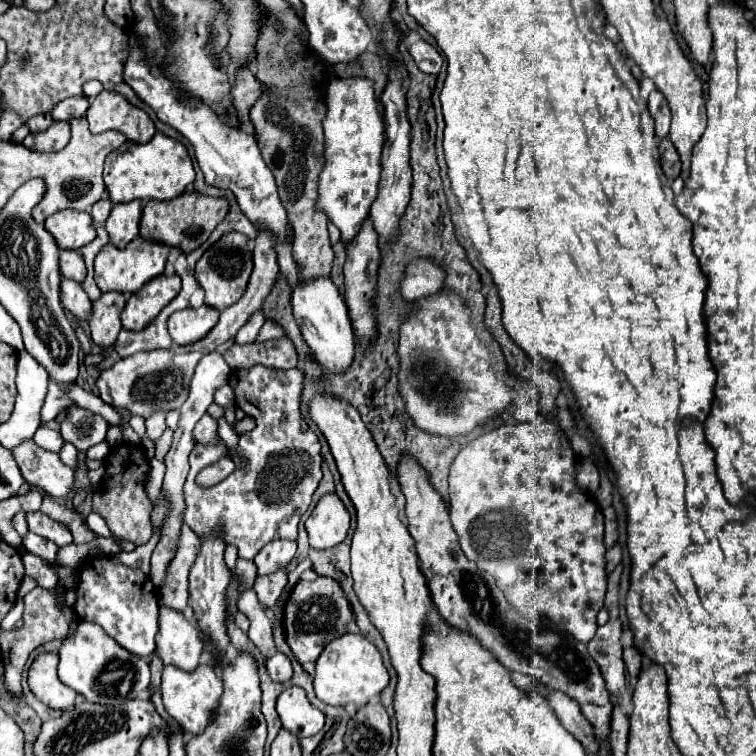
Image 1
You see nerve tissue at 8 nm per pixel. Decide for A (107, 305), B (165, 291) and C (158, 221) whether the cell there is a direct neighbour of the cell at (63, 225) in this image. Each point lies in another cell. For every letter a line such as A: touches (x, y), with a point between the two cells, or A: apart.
A: apart
B: apart
C: apart

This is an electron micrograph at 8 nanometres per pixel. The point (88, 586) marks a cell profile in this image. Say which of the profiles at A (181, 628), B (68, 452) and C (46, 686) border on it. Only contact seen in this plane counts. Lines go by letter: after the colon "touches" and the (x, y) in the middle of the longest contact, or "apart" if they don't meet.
A: touches (157, 628)
B: apart
C: apart

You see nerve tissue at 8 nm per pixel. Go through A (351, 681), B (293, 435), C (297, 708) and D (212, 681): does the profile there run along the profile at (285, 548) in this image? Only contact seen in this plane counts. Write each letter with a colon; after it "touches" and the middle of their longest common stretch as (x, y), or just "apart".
A: apart
B: touches (270, 542)
C: apart
D: apart

